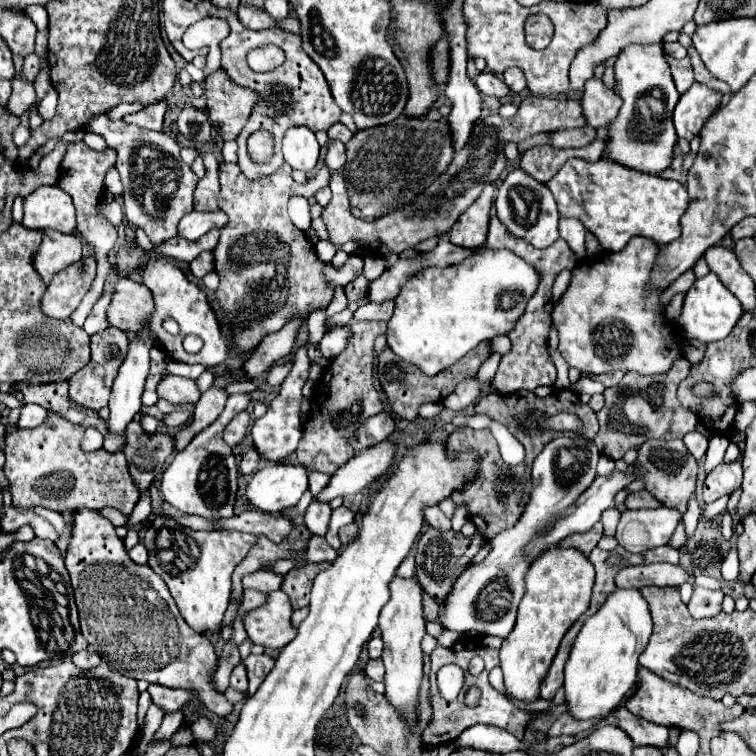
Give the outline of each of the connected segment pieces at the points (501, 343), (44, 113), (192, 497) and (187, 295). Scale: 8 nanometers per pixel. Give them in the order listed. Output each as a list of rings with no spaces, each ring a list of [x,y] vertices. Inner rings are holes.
[[[495,336],[491,340],[491,352],[489,354],[501,354],[501,356],[505,356],[507,350],[511,350],[511,340],[507,340],[507,336]]]
[[[51,88],[38,105],[38,112],[43,120],[51,120],[57,108],[57,92]]]
[[[233,394],[227,398],[223,414],[205,430],[201,430],[191,444],[173,456],[171,464],[163,472],[161,492],[165,502],[187,514],[199,514],[203,518],[227,518],[233,516],[233,502],[237,492],[237,464],[233,450],[223,440],[223,430],[231,418],[243,412],[249,404],[249,394]]]
[[[153,260],[151,264],[147,264],[147,268],[143,270],[143,284],[153,292],[153,300],[155,300],[155,310],[151,314],[151,330],[155,332],[155,336],[159,338],[159,344],[163,346],[163,352],[167,354],[167,358],[171,360],[179,360],[185,364],[203,364],[205,368],[211,366],[219,366],[227,360],[229,356],[229,338],[221,332],[221,324],[211,308],[211,304],[207,302],[207,294],[205,290],[201,290],[197,284],[193,284],[173,262],[169,260]],[[163,318],[175,318],[179,324],[179,334],[171,336],[169,332],[163,330],[161,322]],[[195,334],[203,340],[203,348],[197,354],[187,354],[183,350],[183,338]]]

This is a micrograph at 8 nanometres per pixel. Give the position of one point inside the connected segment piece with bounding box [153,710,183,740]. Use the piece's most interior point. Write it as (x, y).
(172, 721)

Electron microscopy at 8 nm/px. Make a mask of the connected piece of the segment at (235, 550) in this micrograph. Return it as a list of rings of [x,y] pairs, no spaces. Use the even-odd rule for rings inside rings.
[[[161,514],[147,528],[143,544],[149,552],[149,566],[165,580],[185,622],[199,632],[221,630],[231,594],[231,574],[255,544],[255,536],[229,530],[193,532]]]

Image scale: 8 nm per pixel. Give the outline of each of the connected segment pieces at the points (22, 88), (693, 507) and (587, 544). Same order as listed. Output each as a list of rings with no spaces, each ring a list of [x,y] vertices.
[[[13,54],[13,61],[15,64],[15,76],[11,78],[11,84],[13,84],[13,94],[11,94],[11,100],[5,108],[11,108],[11,112],[15,112],[17,116],[21,116],[25,110],[29,110],[33,104],[35,104],[35,86],[33,82],[25,80],[21,74],[23,74],[24,58],[17,54]]]
[[[693,496],[693,498],[691,498],[691,504],[689,504],[689,508],[687,508],[685,516],[683,516],[683,526],[685,526],[685,534],[687,534],[687,538],[691,538],[691,536],[693,536],[695,528],[697,528],[699,514],[701,514],[699,502],[697,502],[697,498]]]
[[[599,522],[599,524],[595,524],[589,532],[571,534],[571,536],[563,538],[557,546],[559,546],[559,548],[577,548],[577,550],[581,550],[585,556],[589,556],[589,552],[597,546],[601,534],[603,534],[603,524]]]

